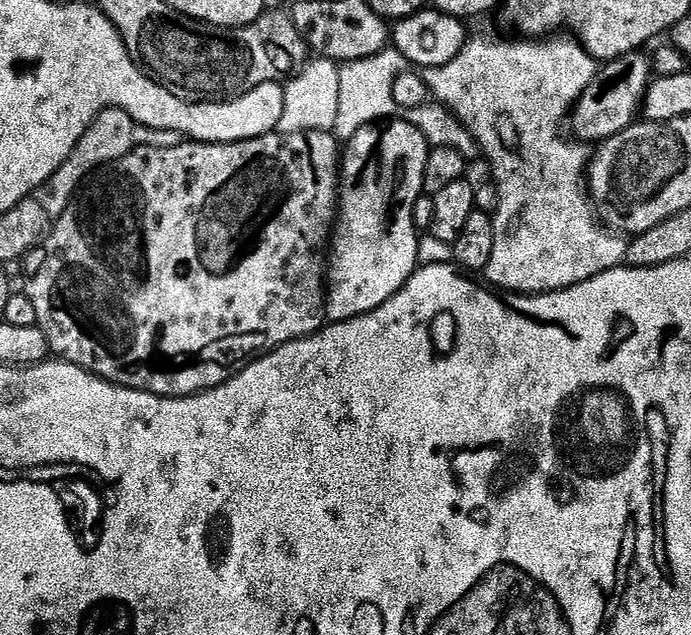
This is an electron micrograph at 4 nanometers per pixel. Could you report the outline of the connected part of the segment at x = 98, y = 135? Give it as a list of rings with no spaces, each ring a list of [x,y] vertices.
[[[107,108],[105,112],[100,112],[98,118],[94,118],[94,122],[90,122],[86,134],[82,134],[82,138],[74,146],[74,150],[70,150],[70,158],[66,158],[66,162],[62,162],[62,166],[58,166],[58,170],[54,170],[51,178],[36,189],[34,199],[42,206],[42,210],[46,210],[46,214],[53,218],[63,214],[68,208],[68,203],[72,201],[72,197],[80,191],[81,184],[96,169],[122,158],[127,152],[131,152],[133,148],[137,147],[134,138],[136,127],[138,127],[136,121],[121,108]]]

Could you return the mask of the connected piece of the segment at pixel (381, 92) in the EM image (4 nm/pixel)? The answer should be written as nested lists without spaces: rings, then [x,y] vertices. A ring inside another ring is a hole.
[[[391,46],[370,58],[343,65],[338,78],[338,122],[334,129],[337,141],[347,142],[367,124],[384,122],[397,115],[394,102],[394,78],[405,67],[404,55]]]

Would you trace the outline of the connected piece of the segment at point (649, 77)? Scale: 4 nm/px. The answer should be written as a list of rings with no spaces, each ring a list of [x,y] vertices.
[[[637,50],[619,56],[617,60],[609,60],[597,71],[596,77],[590,82],[588,89],[580,95],[580,101],[570,113],[570,128],[574,131],[575,139],[589,145],[596,146],[601,142],[614,138],[614,134],[622,134],[630,125],[637,123],[644,107],[644,95],[648,92],[648,86],[654,79],[652,62],[649,53]]]

